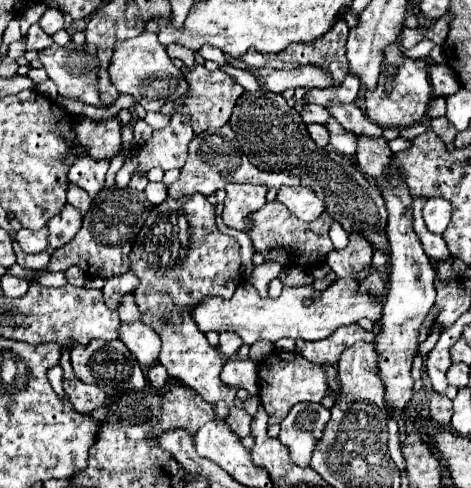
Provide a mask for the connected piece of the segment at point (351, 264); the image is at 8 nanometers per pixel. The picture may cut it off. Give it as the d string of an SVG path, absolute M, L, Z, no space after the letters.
M350 234L350 242L344 250L332 250L326 258L328 266L336 278L354 278L358 272L366 270L372 262L372 246L364 242L362 236Z

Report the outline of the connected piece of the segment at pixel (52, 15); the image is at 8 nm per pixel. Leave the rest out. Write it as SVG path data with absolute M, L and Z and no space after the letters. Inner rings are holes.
M46 8L46 12L42 14L42 18L40 18L38 24L42 26L44 32L54 34L54 32L58 32L58 30L64 28L64 14L58 8Z

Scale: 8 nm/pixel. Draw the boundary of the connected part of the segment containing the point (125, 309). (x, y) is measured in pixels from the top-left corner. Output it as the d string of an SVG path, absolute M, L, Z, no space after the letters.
M130 292L130 294L124 294L122 296L122 300L120 300L120 304L116 306L116 312L118 312L118 316L120 316L120 322L122 324L132 324L132 322L142 322L142 316L144 316L144 310L140 310L138 308L138 304L136 304L136 300L134 300L134 294Z

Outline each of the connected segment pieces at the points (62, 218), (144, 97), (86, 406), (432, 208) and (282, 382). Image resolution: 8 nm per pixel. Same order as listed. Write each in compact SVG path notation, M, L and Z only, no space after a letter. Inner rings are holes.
M64 204L60 214L50 218L46 226L48 226L48 244L52 248L60 248L60 246L68 244L80 230L82 214L74 206Z
M148 30L132 40L116 42L108 74L120 94L132 94L136 102L142 104L146 110L156 110L166 100L176 100L188 90L188 82L184 80L180 68L172 64L170 56L166 54L166 46L160 44L158 36Z
M68 348L62 350L60 366L64 370L66 396L78 412L92 412L92 410L100 408L104 404L106 394L100 388L92 388L90 384L84 384L84 382L76 380L76 374L72 372L72 366L70 366L70 350Z
M428 198L422 210L426 228L434 234L444 234L446 226L450 224L450 216L452 216L452 204L444 198Z
M272 350L260 364L260 370L264 370L264 378L260 376L260 396L266 412L270 414L270 420L282 422L290 408L298 402L320 402L328 392L326 372L322 366L316 366L308 362L298 352L284 352L284 350Z

